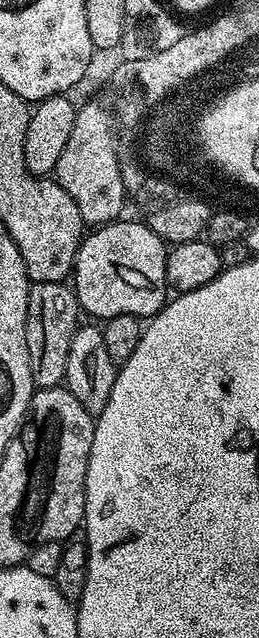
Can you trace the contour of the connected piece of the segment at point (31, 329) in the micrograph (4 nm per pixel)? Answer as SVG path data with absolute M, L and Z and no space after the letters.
M59 281L31 285L27 300L25 343L29 347L31 374L38 388L53 389L64 384L69 363L69 343L73 343L73 335L80 324L79 300L75 298L75 290L70 284Z

